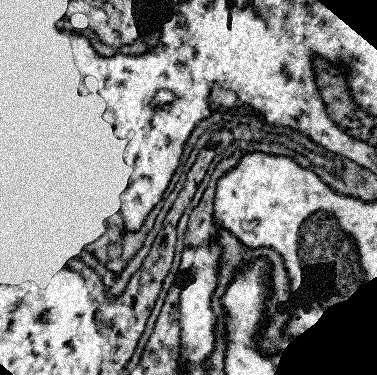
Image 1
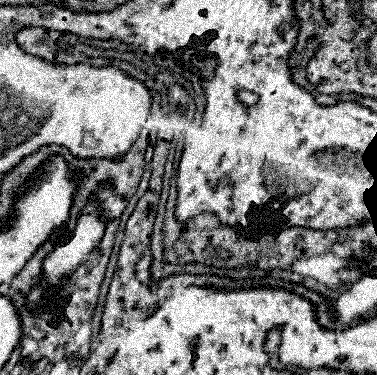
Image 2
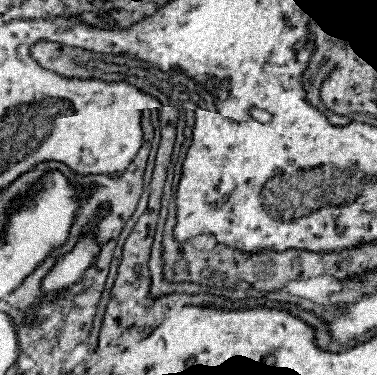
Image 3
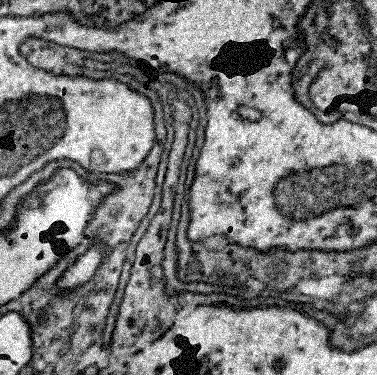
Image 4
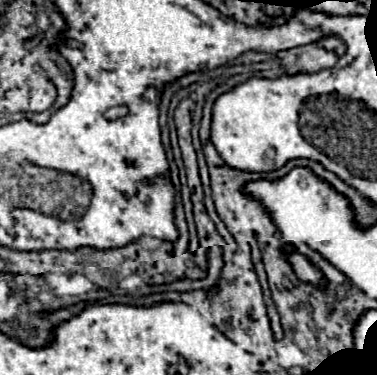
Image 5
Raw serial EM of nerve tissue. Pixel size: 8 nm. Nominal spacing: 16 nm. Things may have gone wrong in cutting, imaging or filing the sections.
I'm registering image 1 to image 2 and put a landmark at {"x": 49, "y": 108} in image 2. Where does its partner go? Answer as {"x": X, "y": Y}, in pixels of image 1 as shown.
{"x": 302, "y": 227}

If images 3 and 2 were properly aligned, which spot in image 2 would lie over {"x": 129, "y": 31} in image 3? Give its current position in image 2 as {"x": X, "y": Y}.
{"x": 115, "y": 13}

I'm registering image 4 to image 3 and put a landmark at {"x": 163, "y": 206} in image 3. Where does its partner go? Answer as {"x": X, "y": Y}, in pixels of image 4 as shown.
{"x": 175, "y": 207}

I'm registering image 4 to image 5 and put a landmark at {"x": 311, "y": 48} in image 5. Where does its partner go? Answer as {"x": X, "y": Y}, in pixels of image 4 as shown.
{"x": 55, "y": 47}

